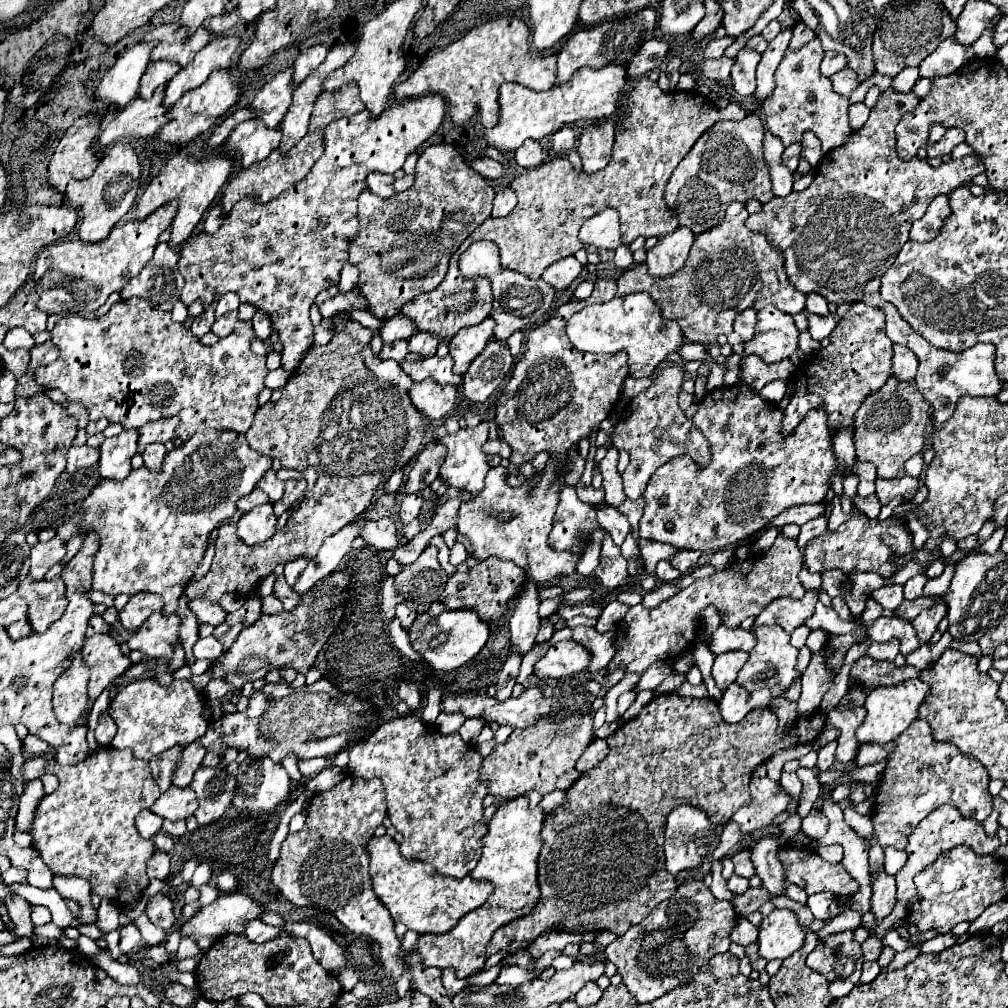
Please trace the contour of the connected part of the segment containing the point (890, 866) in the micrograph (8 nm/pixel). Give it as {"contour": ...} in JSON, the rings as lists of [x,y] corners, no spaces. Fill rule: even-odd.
{"contour":[[[894,847],[884,849],[884,869],[889,875],[895,876],[898,870],[906,863],[907,854],[896,850]],[[898,858],[898,860],[897,860]]]}

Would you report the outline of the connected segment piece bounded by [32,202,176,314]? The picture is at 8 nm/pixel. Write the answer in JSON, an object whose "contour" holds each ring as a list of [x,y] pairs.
{"contour":[[[176,202],[160,206],[144,220],[130,220],[112,228],[110,236],[98,244],[90,242],[58,242],[46,246],[34,264],[34,290],[40,296],[38,308],[46,314],[76,314],[82,310],[96,312],[112,292],[122,290],[130,278],[134,278],[144,264],[152,258],[158,244],[158,236],[170,228],[176,214]]]}

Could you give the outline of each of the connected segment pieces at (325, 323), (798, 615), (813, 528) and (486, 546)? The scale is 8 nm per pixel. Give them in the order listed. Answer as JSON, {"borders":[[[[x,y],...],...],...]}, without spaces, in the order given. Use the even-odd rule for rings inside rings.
{"borders":[[[[332,318],[322,320],[322,324],[314,328],[314,344],[316,346],[324,346],[324,344],[328,344],[332,340],[330,328],[332,328]]],[[[808,590],[806,596],[800,600],[788,600],[788,598],[774,600],[756,618],[754,626],[780,624],[788,634],[792,634],[798,626],[802,626],[808,620],[808,616],[814,614],[816,602],[818,602],[818,590]]],[[[828,504],[828,506],[826,506],[826,514],[824,514],[824,516],[814,518],[814,520],[806,522],[806,524],[800,528],[800,536],[798,536],[798,546],[800,546],[800,548],[804,548],[808,540],[812,540],[812,538],[820,536],[820,534],[826,530],[826,526],[828,526],[828,518],[830,518],[830,512],[832,512],[832,506]]],[[[572,448],[568,452],[566,460],[550,456],[546,468],[542,472],[532,474],[532,478],[526,478],[520,486],[508,484],[508,472],[504,466],[496,466],[488,470],[484,490],[472,500],[460,506],[456,516],[456,528],[460,534],[464,534],[470,540],[472,558],[486,560],[490,556],[500,560],[512,560],[518,566],[526,570],[526,574],[536,582],[544,584],[556,576],[568,576],[576,572],[576,564],[582,558],[584,548],[588,546],[588,540],[580,540],[580,552],[556,552],[548,544],[548,534],[552,528],[552,518],[556,512],[560,488],[576,486],[578,478],[584,472],[586,460],[580,456],[578,448]],[[492,514],[514,514],[512,520],[500,520]]]]}

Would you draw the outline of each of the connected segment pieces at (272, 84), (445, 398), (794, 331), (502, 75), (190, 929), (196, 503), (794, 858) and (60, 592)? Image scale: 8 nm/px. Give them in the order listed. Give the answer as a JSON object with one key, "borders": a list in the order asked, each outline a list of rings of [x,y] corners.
{"borders":[[[[288,68],[284,72],[278,72],[272,80],[268,80],[258,90],[258,94],[250,102],[250,108],[258,112],[256,120],[262,120],[262,124],[270,128],[278,126],[278,122],[286,114],[292,100],[294,86],[290,86],[290,78],[292,78],[292,72]]],[[[434,380],[416,382],[410,388],[412,404],[428,418],[444,418],[456,402],[456,386],[440,386]]],[[[766,306],[758,312],[756,334],[744,346],[744,356],[758,354],[764,362],[780,362],[792,356],[798,348],[798,328],[790,314],[780,312],[776,306]]],[[[498,18],[486,22],[478,28],[472,28],[466,36],[452,42],[444,50],[434,56],[422,60],[422,64],[408,76],[408,80],[394,86],[394,100],[416,98],[426,94],[436,94],[436,88],[444,88],[444,84],[468,84],[472,92],[480,88],[478,96],[478,114],[484,128],[492,128],[498,123],[499,103],[496,98],[498,88],[504,82],[514,82],[528,86],[536,92],[550,90],[556,84],[556,52],[546,52],[544,56],[532,54],[530,50],[530,34],[528,26],[518,18]]],[[[220,894],[212,904],[202,906],[188,922],[182,924],[182,938],[200,940],[204,936],[224,936],[244,932],[244,924],[262,914],[258,902],[244,894]]],[[[202,430],[180,448],[166,452],[162,472],[152,472],[150,468],[142,466],[130,470],[124,480],[100,480],[82,500],[82,506],[62,526],[56,528],[56,536],[68,542],[76,532],[80,532],[84,540],[88,538],[88,532],[96,532],[100,536],[100,552],[94,556],[92,588],[112,596],[132,596],[142,590],[154,592],[164,600],[162,614],[172,616],[178,608],[184,586],[192,580],[194,570],[204,558],[210,532],[224,520],[232,518],[236,512],[236,502],[254,490],[256,482],[264,476],[266,470],[270,470],[270,466],[272,458],[252,450],[244,434]]],[[[782,846],[778,850],[778,858],[784,866],[786,880],[806,890],[806,894],[816,892],[832,892],[836,896],[848,896],[858,890],[856,880],[844,870],[842,864],[824,862],[812,848],[794,848]]],[[[52,578],[52,580],[22,580],[18,594],[26,598],[27,618],[34,632],[42,633],[46,626],[56,622],[66,606],[66,586],[62,578]]]]}

